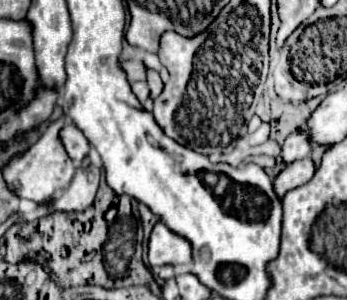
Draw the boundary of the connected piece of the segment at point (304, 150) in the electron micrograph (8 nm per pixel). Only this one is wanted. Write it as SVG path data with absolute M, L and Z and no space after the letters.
M306 129L294 131L286 137L286 141L282 145L282 159L284 159L284 163L304 159L306 155L310 155L314 151L314 147L316 147L316 143L310 139L310 133Z

